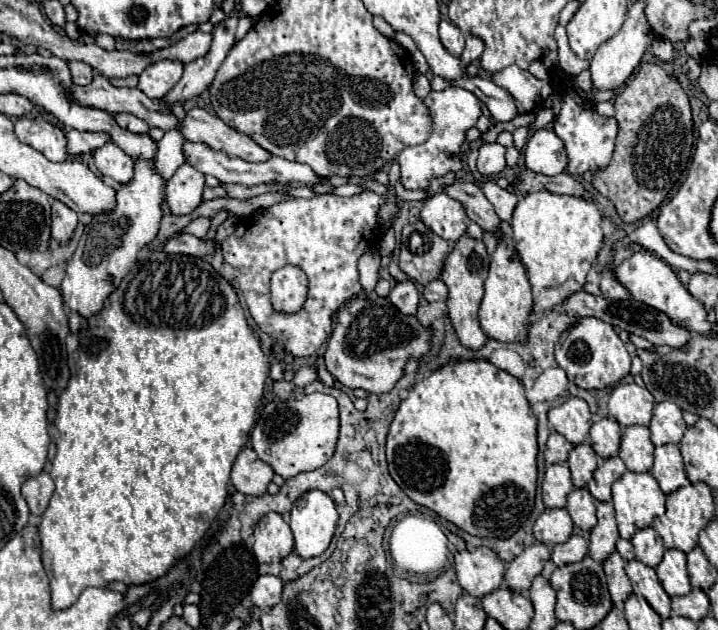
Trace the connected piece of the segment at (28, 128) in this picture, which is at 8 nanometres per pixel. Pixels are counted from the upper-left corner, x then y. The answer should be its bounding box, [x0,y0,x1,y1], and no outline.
[15,117,67,161]

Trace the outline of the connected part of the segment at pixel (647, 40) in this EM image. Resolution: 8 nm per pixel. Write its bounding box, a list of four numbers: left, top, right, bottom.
[589,1,653,89]

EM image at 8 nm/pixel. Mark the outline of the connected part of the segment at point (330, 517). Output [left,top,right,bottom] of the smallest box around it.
[289,491,337,559]

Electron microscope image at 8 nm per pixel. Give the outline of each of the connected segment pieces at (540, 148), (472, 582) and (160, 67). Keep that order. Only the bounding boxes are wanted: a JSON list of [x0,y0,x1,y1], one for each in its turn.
[[525,129,567,175],[455,547,505,597],[137,61,183,97]]

